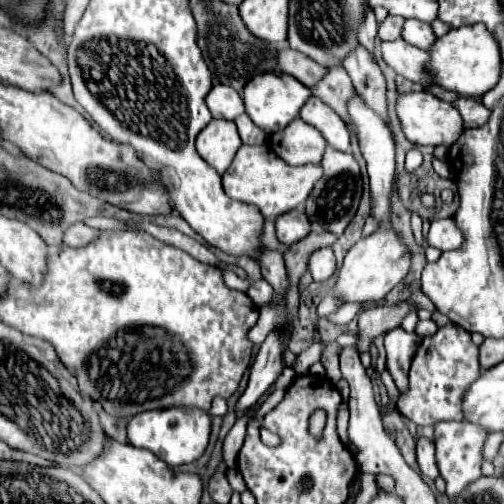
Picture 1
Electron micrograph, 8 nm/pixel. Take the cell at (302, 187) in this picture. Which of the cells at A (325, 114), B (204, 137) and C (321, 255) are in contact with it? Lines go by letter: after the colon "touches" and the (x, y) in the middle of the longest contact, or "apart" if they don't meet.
A: apart
B: touches (233, 159)
C: apart

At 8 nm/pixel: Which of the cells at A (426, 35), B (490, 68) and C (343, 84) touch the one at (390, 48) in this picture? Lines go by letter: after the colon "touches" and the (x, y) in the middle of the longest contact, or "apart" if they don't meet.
A: touches (415, 45)
B: touches (426, 65)
C: apart

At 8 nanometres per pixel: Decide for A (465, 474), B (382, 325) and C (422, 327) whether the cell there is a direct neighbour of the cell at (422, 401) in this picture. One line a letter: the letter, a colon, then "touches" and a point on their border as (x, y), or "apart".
A: touches (448, 420)
B: apart
C: touches (430, 335)

